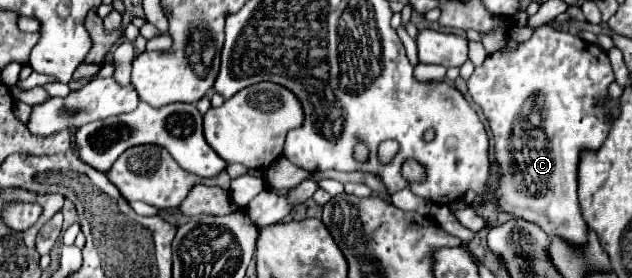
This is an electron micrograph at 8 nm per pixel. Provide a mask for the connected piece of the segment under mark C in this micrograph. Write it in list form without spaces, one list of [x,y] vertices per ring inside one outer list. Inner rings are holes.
[[[547,24],[545,26],[539,26],[535,30],[535,34],[527,42],[523,42],[517,48],[511,48],[511,50],[499,50],[495,54],[489,54],[485,58],[485,62],[479,68],[475,68],[475,72],[467,80],[467,88],[469,88],[469,94],[473,96],[473,100],[481,106],[483,114],[487,116],[489,128],[491,128],[491,132],[495,136],[497,162],[501,164],[501,188],[497,192],[497,198],[499,198],[499,204],[501,204],[503,212],[513,214],[517,218],[525,218],[529,222],[535,222],[545,232],[559,234],[559,236],[563,236],[571,244],[581,244],[581,242],[587,240],[587,224],[585,224],[585,220],[581,216],[579,202],[577,202],[577,164],[579,164],[579,152],[583,148],[597,150],[603,144],[603,140],[605,140],[605,134],[609,130],[609,122],[605,122],[605,114],[597,106],[597,102],[599,102],[599,98],[607,98],[607,88],[609,88],[609,84],[613,80],[615,80],[615,76],[613,76],[613,70],[611,70],[611,64],[609,64],[609,58],[607,58],[607,52],[605,50],[601,50],[597,44],[591,44],[591,42],[581,40],[579,36],[573,36],[573,34],[567,34],[567,32],[559,32],[559,30],[555,30],[555,28],[547,26]]]

